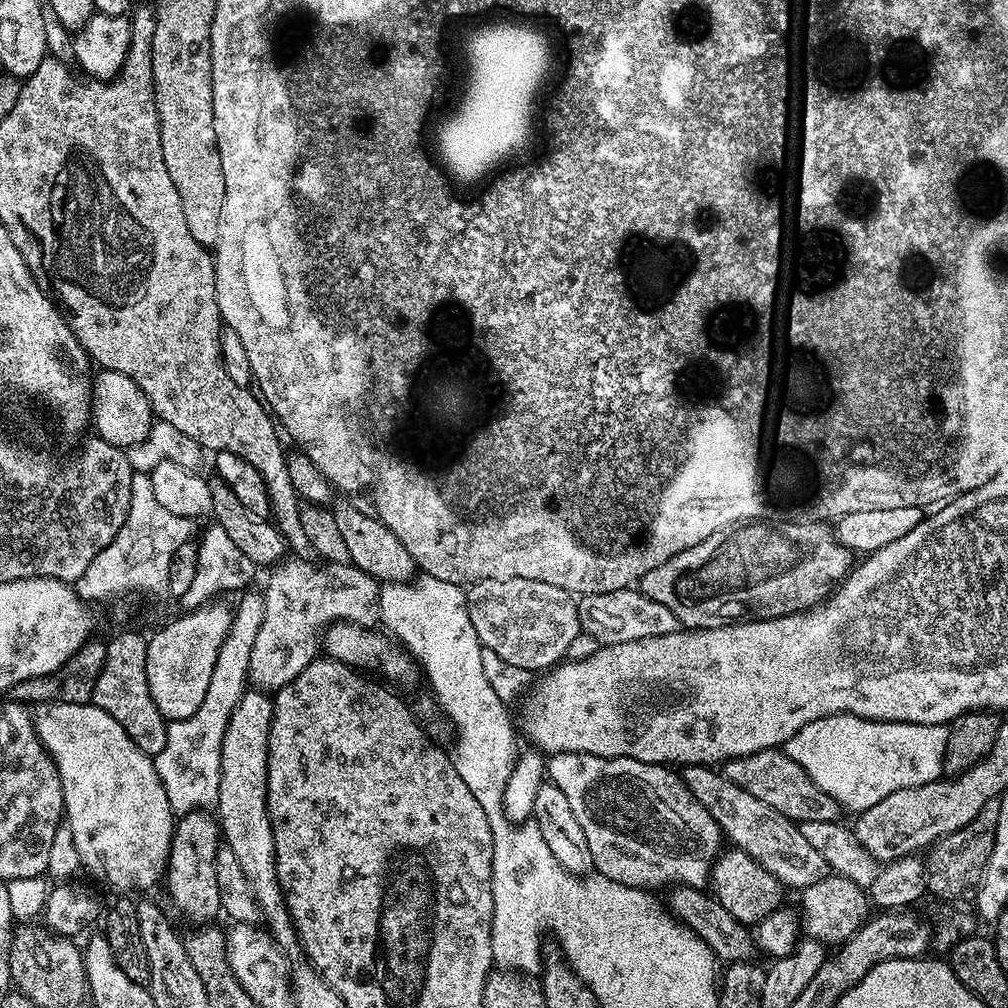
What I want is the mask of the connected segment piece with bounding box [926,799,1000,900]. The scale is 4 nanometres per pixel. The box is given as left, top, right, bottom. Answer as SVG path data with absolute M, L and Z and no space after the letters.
M999 799L986 802L978 818L962 826L962 830L954 830L954 834L943 836L931 845L927 853L928 864L926 860L926 888L929 893L933 892L940 900L964 900L967 896L968 899L975 897L976 888L990 858L990 850L994 850L999 810Z

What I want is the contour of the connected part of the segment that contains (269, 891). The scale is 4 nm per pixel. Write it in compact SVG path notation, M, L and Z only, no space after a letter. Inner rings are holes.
M248 690L230 716L221 744L221 792L214 808L226 846L234 850L242 870L246 870L250 890L254 890L256 901L260 903L267 931L281 948L291 950L297 947L298 935L292 915L284 904L284 891L276 873L274 834L268 817L268 739L273 703L273 697L267 691Z

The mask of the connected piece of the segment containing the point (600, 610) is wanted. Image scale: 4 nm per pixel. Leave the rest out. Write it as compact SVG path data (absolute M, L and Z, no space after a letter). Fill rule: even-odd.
M635 587L580 596L578 603L581 629L599 640L604 646L674 634L682 628L680 619L676 617L674 610L666 610L662 602L654 602L654 598L644 595Z

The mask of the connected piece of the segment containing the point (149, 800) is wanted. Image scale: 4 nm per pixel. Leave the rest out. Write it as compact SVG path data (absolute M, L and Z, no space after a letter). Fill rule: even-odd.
M91 702L35 705L34 727L60 775L64 815L78 846L81 869L105 880L112 888L148 888L159 880L161 883L168 867L177 817L159 780L155 759L145 754L106 710Z

